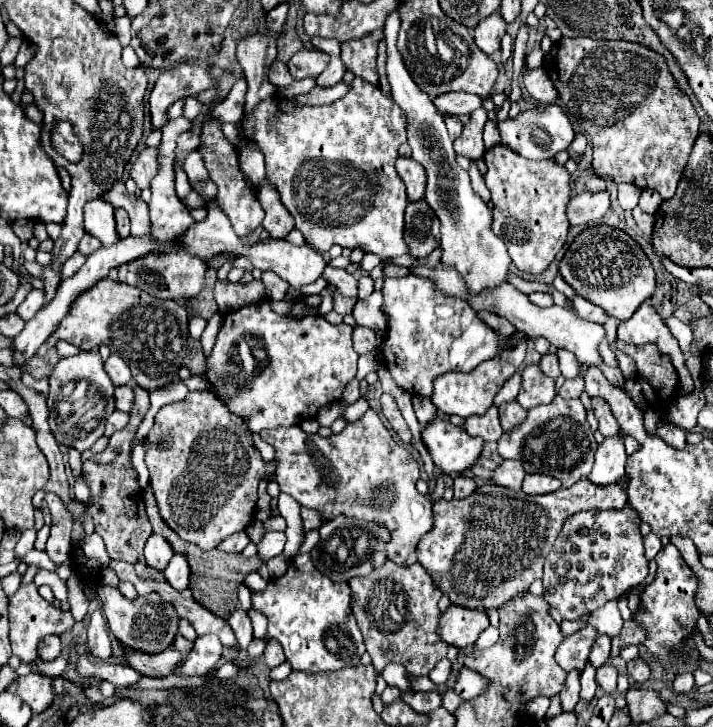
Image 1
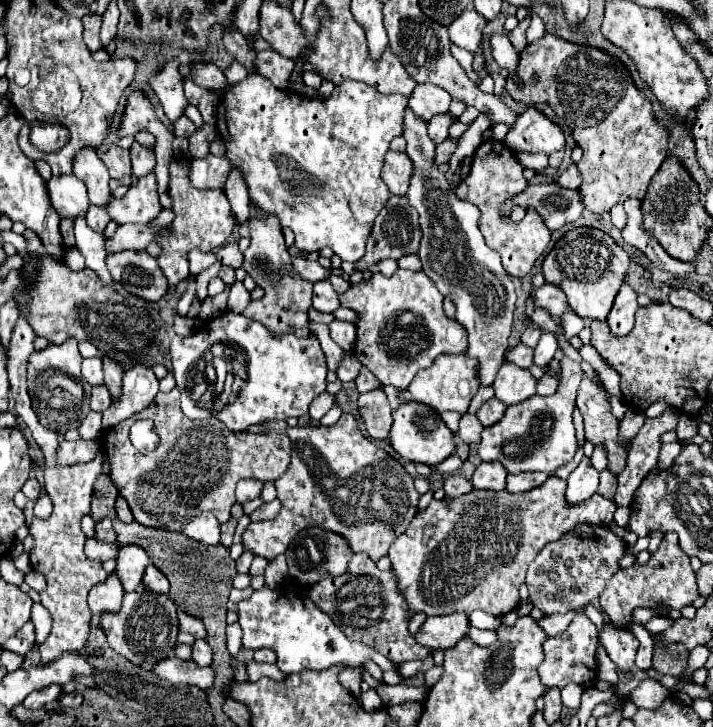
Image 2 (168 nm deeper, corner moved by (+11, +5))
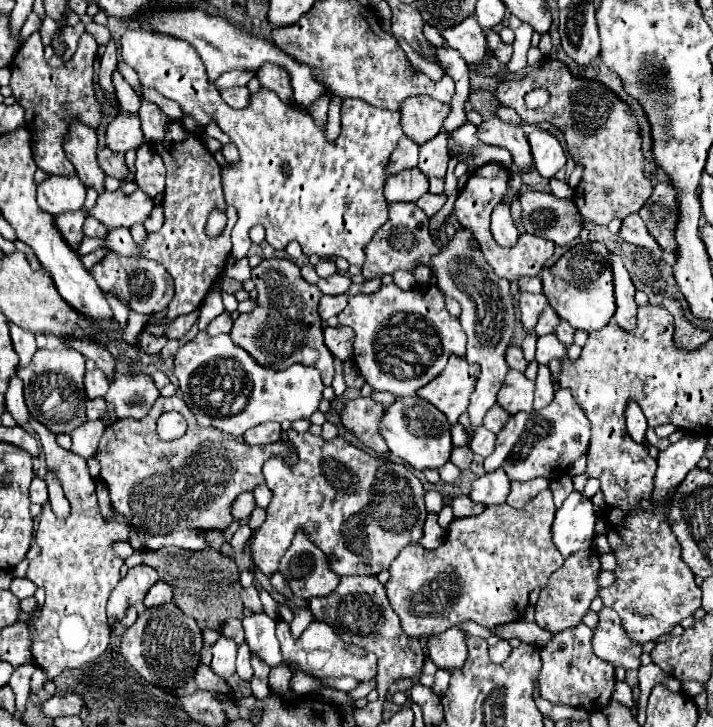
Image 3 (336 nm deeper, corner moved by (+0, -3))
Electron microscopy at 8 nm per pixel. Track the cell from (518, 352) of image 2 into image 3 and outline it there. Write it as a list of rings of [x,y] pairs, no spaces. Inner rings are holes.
[[[511,346],[511,348],[507,348],[507,364],[509,364],[509,368],[525,372],[525,368],[527,368],[529,362],[525,360],[523,350],[519,346]]]

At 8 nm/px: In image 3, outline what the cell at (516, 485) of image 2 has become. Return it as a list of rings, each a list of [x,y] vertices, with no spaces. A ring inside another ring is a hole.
[[[535,478],[531,482],[511,482],[511,494],[507,498],[507,504],[515,508],[523,508],[541,490],[549,488],[549,482],[551,482],[549,478]]]

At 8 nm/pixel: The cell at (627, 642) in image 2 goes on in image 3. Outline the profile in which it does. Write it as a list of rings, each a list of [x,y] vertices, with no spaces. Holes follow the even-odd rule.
[[[603,608],[599,612],[599,624],[593,636],[593,650],[599,658],[611,662],[615,668],[637,670],[641,666],[641,646],[627,638],[619,616],[611,608]]]

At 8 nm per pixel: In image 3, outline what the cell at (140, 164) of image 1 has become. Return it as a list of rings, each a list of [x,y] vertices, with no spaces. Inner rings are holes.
[[[99,148],[99,162],[105,170],[107,176],[111,178],[117,178],[117,180],[125,180],[127,174],[129,174],[129,168],[125,164],[125,158],[121,152],[113,152],[113,150],[107,150],[107,148]]]

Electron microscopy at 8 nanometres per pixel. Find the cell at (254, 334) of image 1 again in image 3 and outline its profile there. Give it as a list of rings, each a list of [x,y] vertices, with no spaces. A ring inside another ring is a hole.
[[[199,332],[191,342],[183,344],[175,356],[175,376],[179,380],[179,390],[183,392],[183,400],[189,410],[195,414],[199,426],[213,426],[231,436],[243,436],[245,430],[261,424],[261,422],[295,422],[299,418],[311,418],[313,412],[319,410],[323,400],[323,380],[317,368],[305,364],[293,364],[287,370],[273,370],[261,366],[247,350],[233,344],[229,334],[209,336],[207,332]]]

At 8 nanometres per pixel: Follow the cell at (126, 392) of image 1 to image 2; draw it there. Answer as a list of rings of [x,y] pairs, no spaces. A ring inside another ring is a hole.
[[[94,386],[92,394],[90,394],[90,408],[104,412],[110,406],[110,394],[106,386]]]

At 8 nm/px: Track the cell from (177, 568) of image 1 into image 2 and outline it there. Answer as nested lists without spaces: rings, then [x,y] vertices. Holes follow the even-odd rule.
[[[152,564],[146,568],[142,584],[146,588],[150,588],[152,592],[160,592],[160,594],[168,594],[168,588],[170,588],[168,580],[164,578],[164,574],[160,574],[160,570],[156,566],[152,566]]]

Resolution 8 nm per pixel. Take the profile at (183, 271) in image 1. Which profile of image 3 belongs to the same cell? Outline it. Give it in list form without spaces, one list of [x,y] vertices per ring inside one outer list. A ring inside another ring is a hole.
[[[107,254],[99,264],[93,266],[91,272],[101,290],[113,292],[117,298],[121,298],[125,304],[129,304],[135,312],[141,312],[141,314],[161,314],[173,298],[171,276],[161,264],[147,258],[135,260],[119,254]]]

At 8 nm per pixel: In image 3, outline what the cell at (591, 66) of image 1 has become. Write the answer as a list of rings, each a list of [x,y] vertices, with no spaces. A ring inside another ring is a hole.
[[[543,60],[541,66],[529,70],[525,78],[501,82],[497,100],[503,106],[515,108],[517,114],[529,122],[551,122],[567,140],[567,150],[577,164],[585,166],[583,180],[575,188],[575,204],[581,216],[589,222],[607,226],[613,218],[627,218],[643,208],[653,192],[653,182],[643,168],[645,156],[641,148],[641,128],[633,110],[605,84],[571,74],[567,64],[559,60]],[[533,88],[547,88],[551,100],[545,108],[531,110],[525,106],[523,96]]]

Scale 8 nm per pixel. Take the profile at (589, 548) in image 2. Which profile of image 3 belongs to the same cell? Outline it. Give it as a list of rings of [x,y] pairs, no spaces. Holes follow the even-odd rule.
[[[589,550],[585,554],[587,558],[581,558],[581,552],[575,552],[567,558],[567,562],[555,570],[551,574],[551,578],[547,580],[545,588],[539,594],[539,602],[535,606],[535,622],[551,632],[563,632],[567,628],[579,626],[581,618],[589,612],[589,606],[593,602],[593,598],[599,596],[599,572],[601,572],[601,562],[599,562],[599,554],[595,550]]]

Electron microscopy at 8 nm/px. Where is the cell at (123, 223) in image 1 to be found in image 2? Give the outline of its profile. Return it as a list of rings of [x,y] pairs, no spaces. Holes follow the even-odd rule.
[[[90,206],[90,208],[88,208],[86,224],[88,224],[92,230],[96,230],[96,232],[102,234],[108,222],[110,222],[110,216],[108,216],[108,212],[106,212],[102,206]]]

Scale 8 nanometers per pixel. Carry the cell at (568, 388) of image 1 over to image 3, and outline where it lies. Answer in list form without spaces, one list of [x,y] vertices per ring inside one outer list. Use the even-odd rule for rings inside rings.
[[[539,366],[535,386],[537,388],[535,388],[535,404],[533,404],[533,408],[539,410],[539,408],[549,406],[553,402],[553,396],[555,396],[555,386],[551,382],[551,374],[549,374],[547,366]]]

